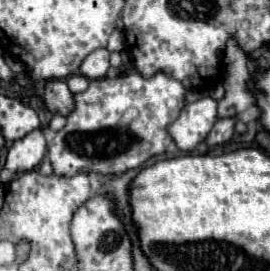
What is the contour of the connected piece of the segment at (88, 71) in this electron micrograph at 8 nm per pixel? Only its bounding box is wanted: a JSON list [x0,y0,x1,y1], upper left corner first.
[79,49,109,79]

